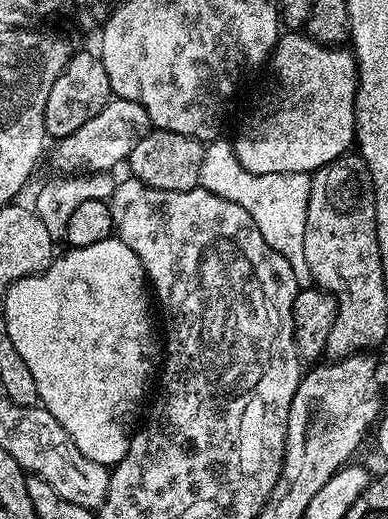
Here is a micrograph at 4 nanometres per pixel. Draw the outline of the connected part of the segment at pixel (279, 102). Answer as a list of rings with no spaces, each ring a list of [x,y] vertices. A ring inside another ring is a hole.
[[[288,31],[273,47],[270,67],[272,82],[248,122],[234,137],[236,158],[254,175],[271,173],[313,174],[326,163],[345,156],[356,139],[356,54],[348,47],[320,45],[300,31]]]

